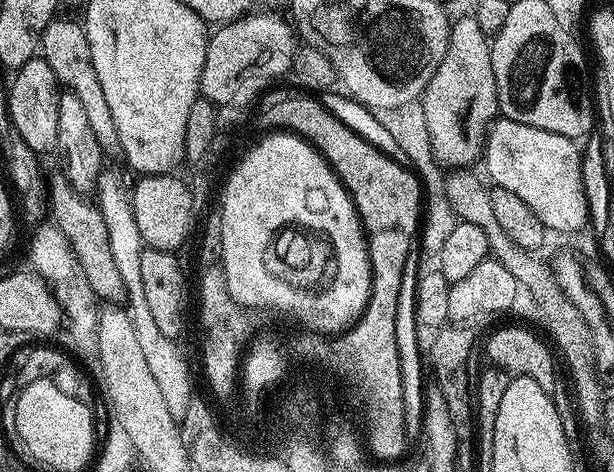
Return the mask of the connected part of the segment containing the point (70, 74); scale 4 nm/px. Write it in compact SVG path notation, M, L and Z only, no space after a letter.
M54 19L48 24L46 31L42 31L38 53L50 67L50 71L54 71L57 85L72 93L74 99L78 99L78 103L82 103L84 113L90 122L90 131L94 131L94 139L98 139L105 158L119 158L121 152L118 127L114 127L114 114L110 112L110 106L106 104L106 94L102 91L98 71L94 71L94 59L90 59L90 43L84 34L83 24L79 20Z

